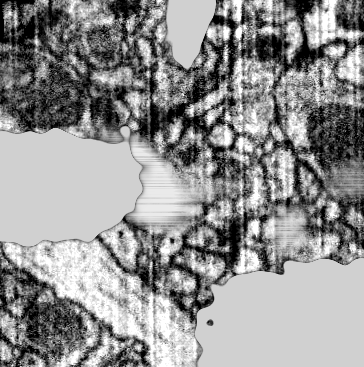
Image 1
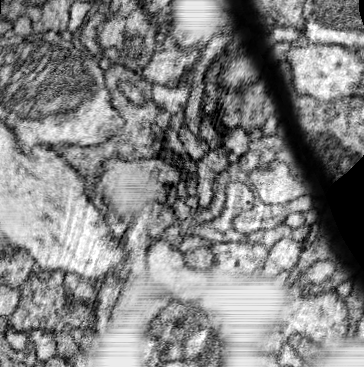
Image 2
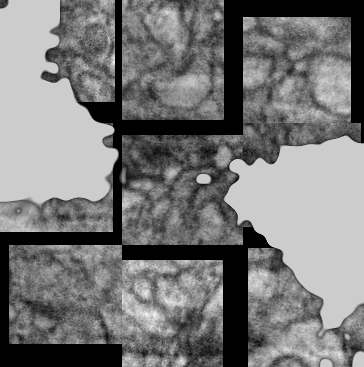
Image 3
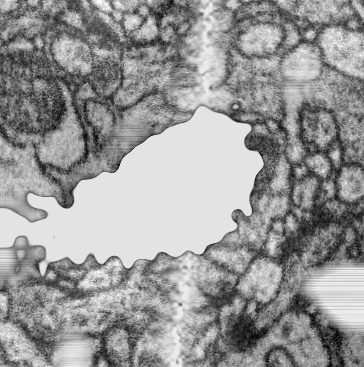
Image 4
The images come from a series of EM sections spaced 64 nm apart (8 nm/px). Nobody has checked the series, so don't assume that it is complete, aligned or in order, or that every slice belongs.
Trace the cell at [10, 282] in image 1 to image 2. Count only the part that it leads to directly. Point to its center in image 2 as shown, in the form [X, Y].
[41, 305]

